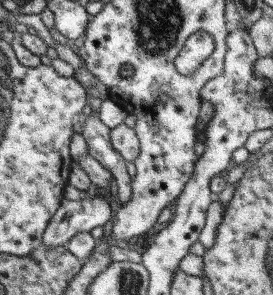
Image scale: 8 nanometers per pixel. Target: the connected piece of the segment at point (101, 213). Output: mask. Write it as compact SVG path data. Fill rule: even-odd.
M99 191L91 199L70 201L63 198L44 228L43 247L64 247L77 232L89 233L95 226L102 226L109 220L111 209Z

